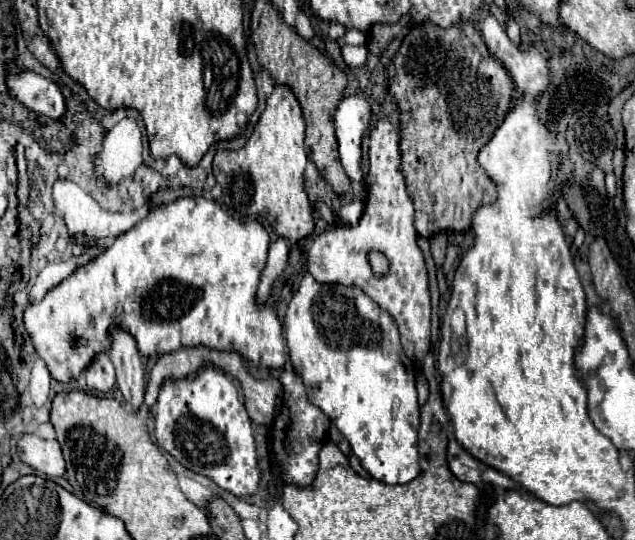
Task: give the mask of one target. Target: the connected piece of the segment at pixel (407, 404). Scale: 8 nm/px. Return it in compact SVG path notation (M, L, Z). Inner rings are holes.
M305 275L287 307L283 327L289 359L293 369L303 379L307 399L335 423L371 477L387 485L403 485L413 481L421 471L417 453L419 401L415 377L403 359L395 319L357 287L321 285L311 275Z

